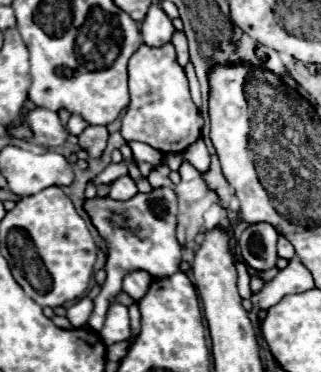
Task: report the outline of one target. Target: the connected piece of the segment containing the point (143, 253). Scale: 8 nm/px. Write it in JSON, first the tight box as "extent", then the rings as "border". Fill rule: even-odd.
{"extent":[84,188,182,332],"border":[[[154,188],[150,194],[142,194],[138,192],[136,196],[128,198],[128,200],[112,200],[112,198],[86,198],[84,200],[84,210],[90,216],[92,224],[96,226],[98,234],[104,238],[106,246],[108,246],[108,260],[106,260],[106,282],[100,290],[100,294],[94,298],[94,310],[92,316],[88,320],[90,328],[94,328],[96,332],[102,330],[104,326],[104,318],[106,312],[110,308],[110,304],[114,302],[114,298],[122,292],[122,280],[124,276],[128,276],[130,272],[136,270],[144,270],[148,272],[152,278],[166,278],[174,272],[178,272],[178,264],[182,260],[182,248],[176,242],[176,194],[172,188]],[[110,212],[122,212],[122,216],[126,216],[128,224],[144,224],[144,236],[134,236],[132,232],[128,232],[126,228],[116,228],[114,220],[110,220]]]}

